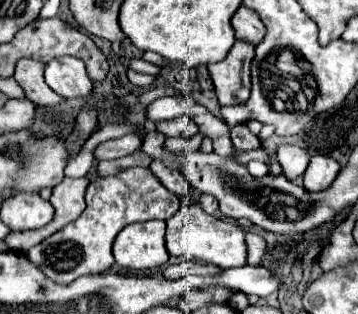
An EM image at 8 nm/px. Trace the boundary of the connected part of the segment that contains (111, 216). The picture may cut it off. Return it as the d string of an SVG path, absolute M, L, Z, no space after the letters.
M128 168L118 176L92 180L86 188L86 210L74 222L30 248L26 256L50 280L70 284L84 274L100 274L112 266L112 242L124 226L144 220L168 220L178 210L180 198L168 192L148 168Z

